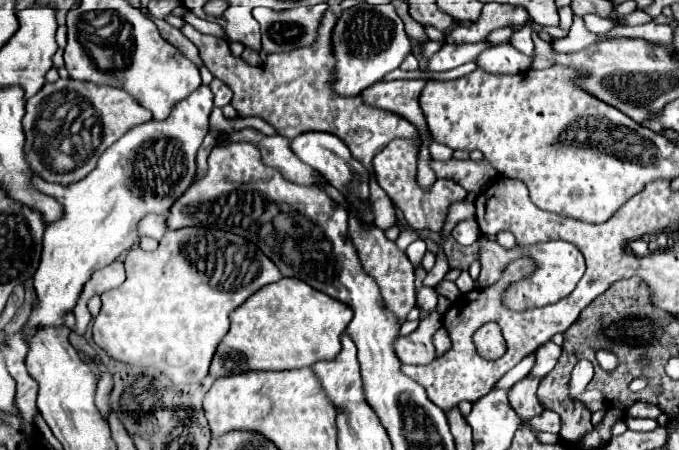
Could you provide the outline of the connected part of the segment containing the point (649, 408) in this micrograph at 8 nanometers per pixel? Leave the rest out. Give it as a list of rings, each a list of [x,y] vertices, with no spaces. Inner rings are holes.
[[[634,403],[634,405],[626,411],[626,415],[630,415],[630,417],[654,417],[654,419],[658,419],[658,417],[662,415],[662,411],[660,411],[656,405]]]

